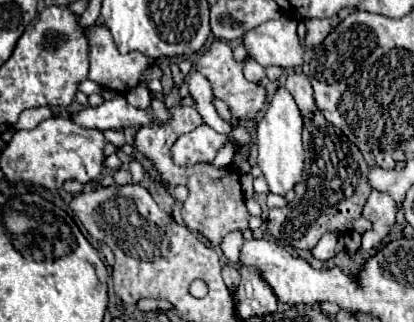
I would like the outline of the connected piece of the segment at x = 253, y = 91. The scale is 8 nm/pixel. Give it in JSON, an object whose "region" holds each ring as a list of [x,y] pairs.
{"region":[[[214,40],[212,46],[210,46],[210,50],[206,50],[198,58],[196,70],[202,76],[208,78],[214,96],[218,96],[220,100],[224,100],[228,104],[228,108],[230,108],[232,114],[258,114],[264,108],[264,104],[266,104],[266,88],[260,86],[260,84],[254,84],[254,82],[248,82],[244,78],[244,74],[242,74],[244,64],[246,64],[246,60],[242,60],[242,62],[234,60],[232,48],[226,42]]]}

